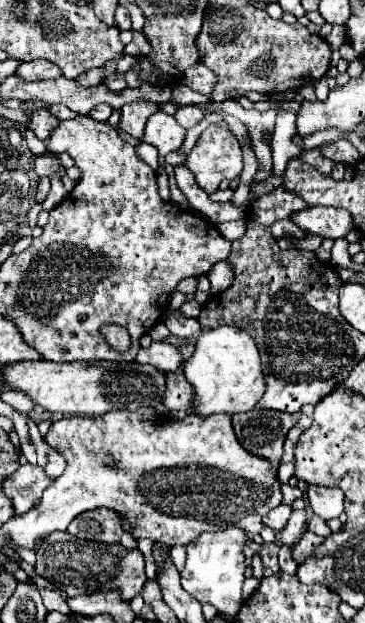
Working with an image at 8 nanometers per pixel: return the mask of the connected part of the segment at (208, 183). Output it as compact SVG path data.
M208 127L188 153L186 167L206 193L214 193L224 179L232 181L242 173L240 143L228 129Z

